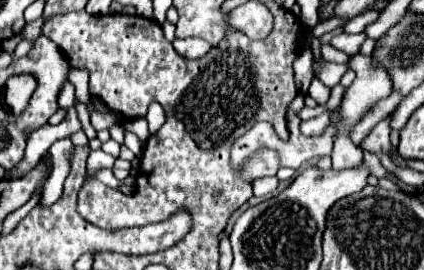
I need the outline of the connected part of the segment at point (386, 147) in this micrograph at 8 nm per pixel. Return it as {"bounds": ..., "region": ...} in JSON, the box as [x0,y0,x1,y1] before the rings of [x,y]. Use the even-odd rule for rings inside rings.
{"bounds":[361,117,393,155],"region":[[[389,117],[375,125],[375,129],[371,131],[371,135],[367,135],[367,143],[363,143],[361,147],[367,149],[367,151],[373,151],[373,153],[377,153],[377,155],[381,155],[381,153],[387,153],[387,155],[389,155],[389,153],[393,151],[393,147],[391,147],[391,143],[389,143],[385,131],[391,131],[391,121],[389,121]]]}

